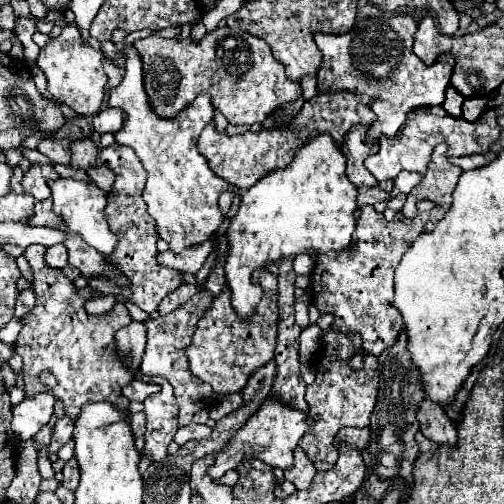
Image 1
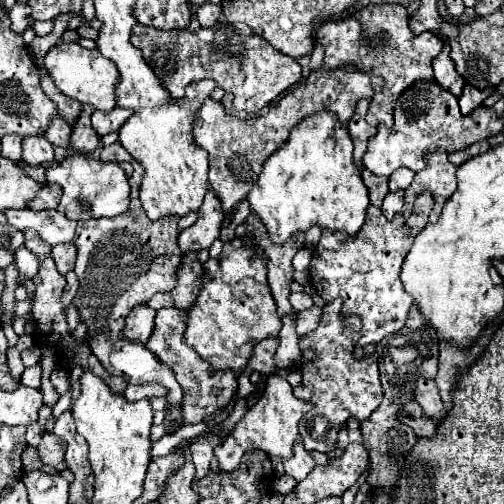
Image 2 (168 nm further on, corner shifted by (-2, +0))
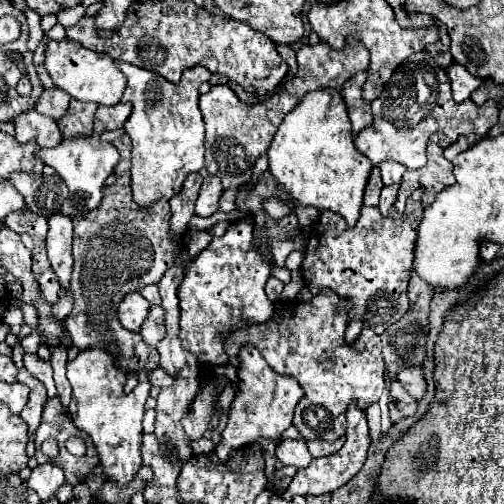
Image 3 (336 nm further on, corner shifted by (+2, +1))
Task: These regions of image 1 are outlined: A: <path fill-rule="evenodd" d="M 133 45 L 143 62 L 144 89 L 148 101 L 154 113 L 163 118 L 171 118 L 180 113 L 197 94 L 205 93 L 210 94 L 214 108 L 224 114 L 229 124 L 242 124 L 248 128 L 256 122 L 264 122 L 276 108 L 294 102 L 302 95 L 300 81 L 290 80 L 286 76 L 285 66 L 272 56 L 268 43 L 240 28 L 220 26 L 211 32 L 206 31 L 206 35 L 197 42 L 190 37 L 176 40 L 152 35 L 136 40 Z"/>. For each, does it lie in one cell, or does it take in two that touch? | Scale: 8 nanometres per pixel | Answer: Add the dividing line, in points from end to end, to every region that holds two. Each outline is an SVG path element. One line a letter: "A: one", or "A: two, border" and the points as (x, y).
A: one

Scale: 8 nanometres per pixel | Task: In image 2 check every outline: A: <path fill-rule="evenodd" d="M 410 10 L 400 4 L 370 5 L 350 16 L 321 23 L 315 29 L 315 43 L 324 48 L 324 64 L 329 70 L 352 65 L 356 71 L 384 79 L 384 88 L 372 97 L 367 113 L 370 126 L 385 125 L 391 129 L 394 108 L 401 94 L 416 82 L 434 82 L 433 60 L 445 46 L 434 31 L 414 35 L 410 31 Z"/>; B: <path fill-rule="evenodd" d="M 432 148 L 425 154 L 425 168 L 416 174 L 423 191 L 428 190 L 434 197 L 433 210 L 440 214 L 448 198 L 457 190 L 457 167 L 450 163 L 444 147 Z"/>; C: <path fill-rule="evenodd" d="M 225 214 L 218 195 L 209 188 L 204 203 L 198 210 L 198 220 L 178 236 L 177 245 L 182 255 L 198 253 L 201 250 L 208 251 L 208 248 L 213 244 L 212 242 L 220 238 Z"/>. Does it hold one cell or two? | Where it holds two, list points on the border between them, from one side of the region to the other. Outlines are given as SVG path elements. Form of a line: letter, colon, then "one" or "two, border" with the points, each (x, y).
A: one
B: one
C: one

